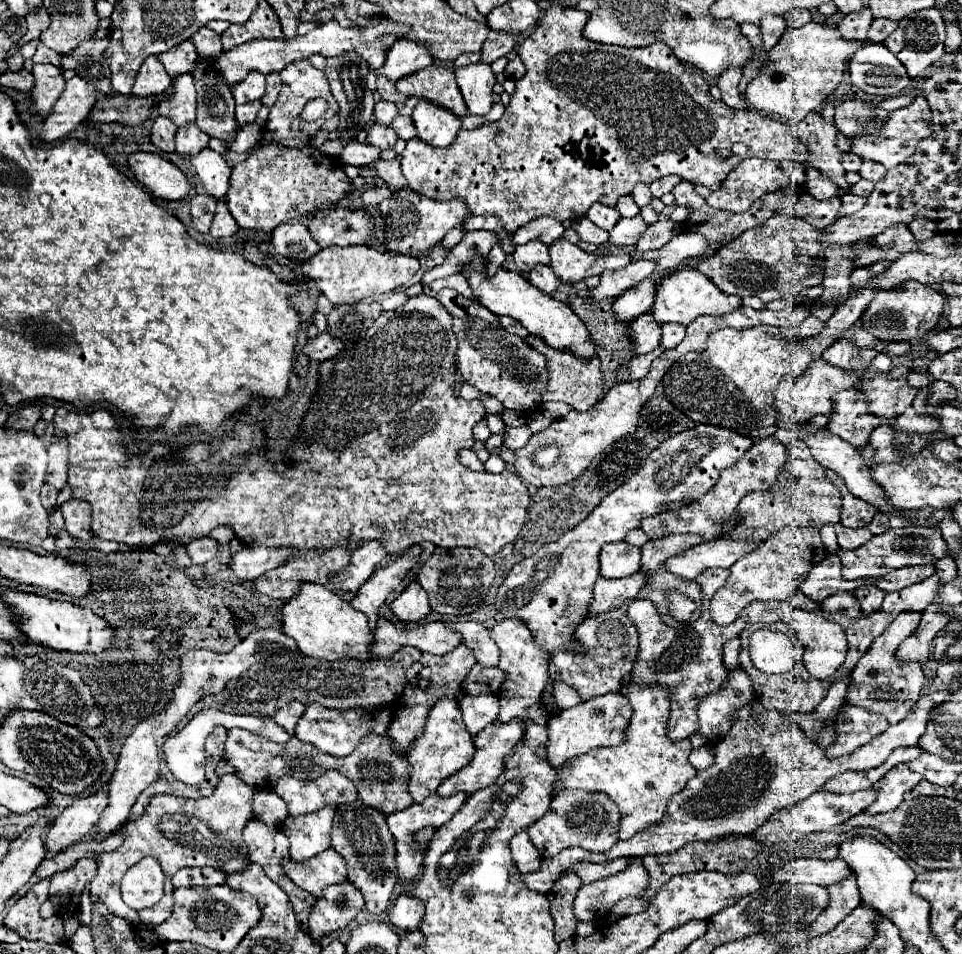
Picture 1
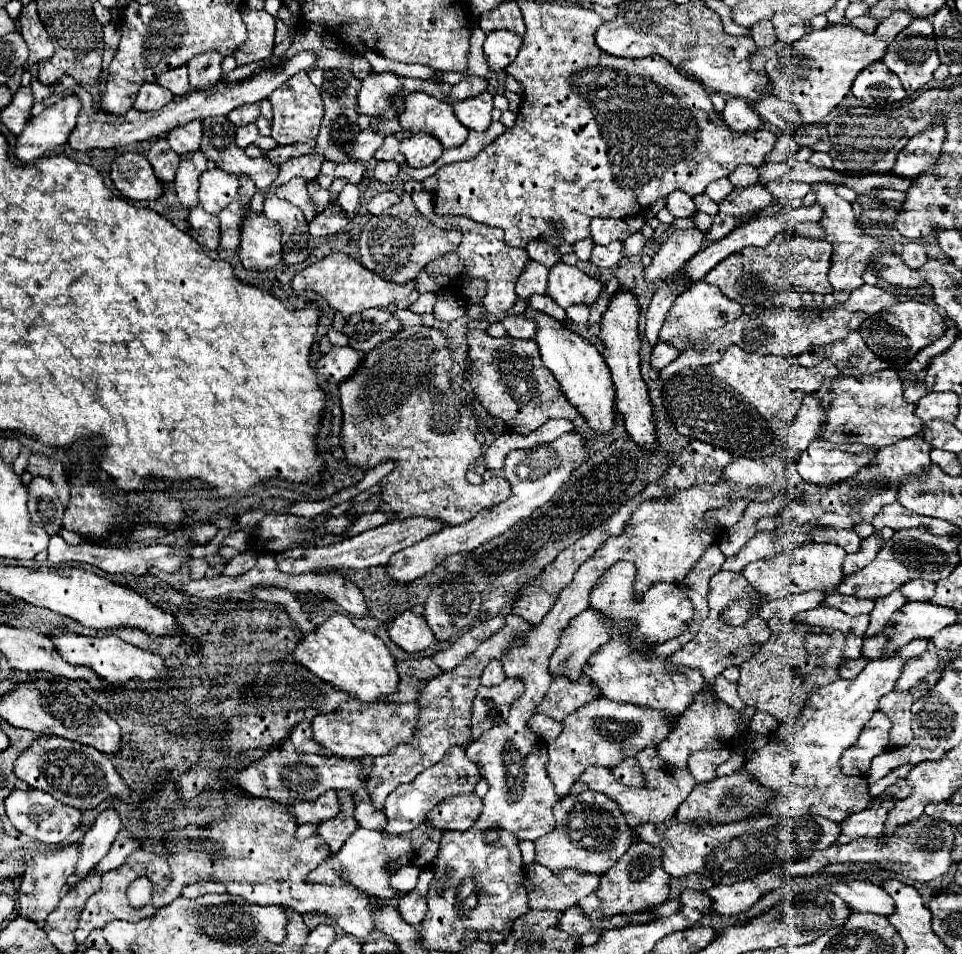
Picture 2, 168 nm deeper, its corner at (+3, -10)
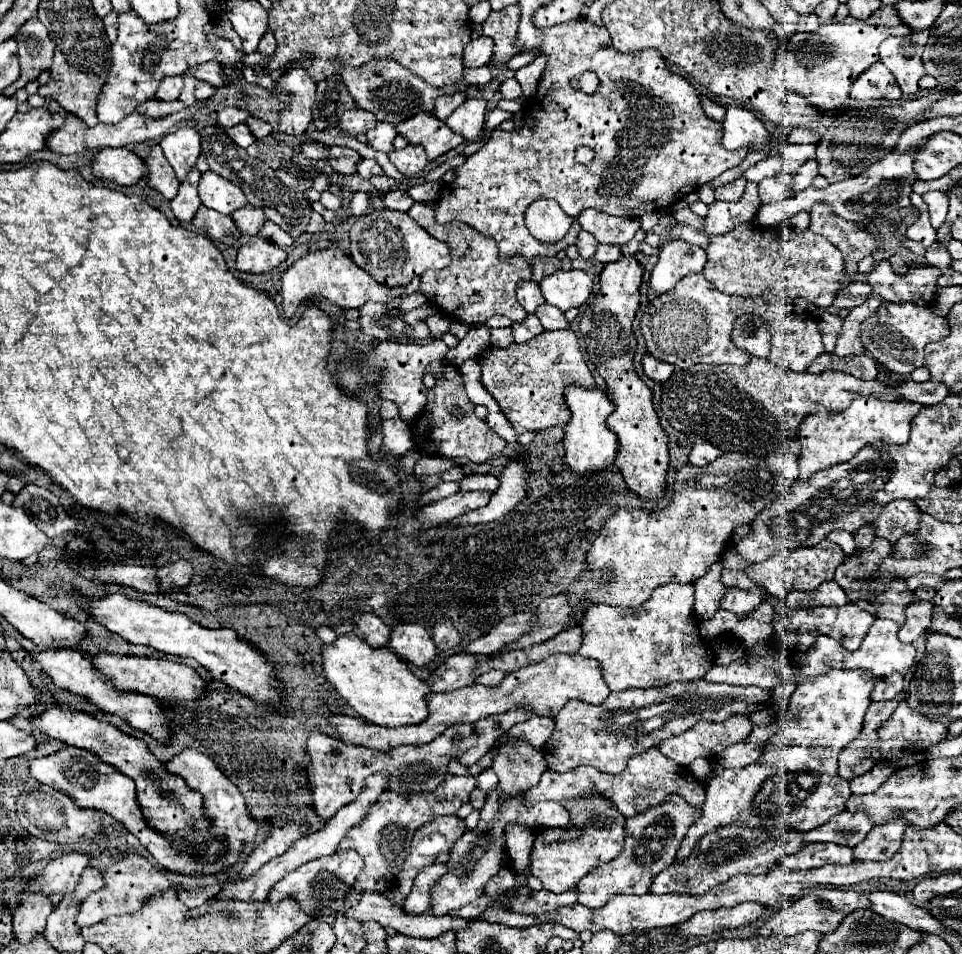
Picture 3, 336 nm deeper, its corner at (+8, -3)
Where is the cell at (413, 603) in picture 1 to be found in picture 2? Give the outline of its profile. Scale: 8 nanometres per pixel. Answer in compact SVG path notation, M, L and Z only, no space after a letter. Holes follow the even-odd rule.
M404 611L390 623L390 639L402 647L406 653L420 653L434 643L434 633L430 631L424 617L416 617L410 611Z

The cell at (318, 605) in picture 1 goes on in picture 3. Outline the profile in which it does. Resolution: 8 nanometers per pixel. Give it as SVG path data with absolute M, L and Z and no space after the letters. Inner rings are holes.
M347 632L339 634L331 644L325 644L321 656L325 678L367 722L397 728L419 724L423 722L423 716L427 716L425 694L429 694L429 688L387 646L373 648L355 632Z

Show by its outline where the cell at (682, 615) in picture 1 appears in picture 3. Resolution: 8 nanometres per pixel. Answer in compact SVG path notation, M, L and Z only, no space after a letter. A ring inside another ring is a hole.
M693 584L657 586L647 604L635 610L615 608L607 604L591 604L579 624L583 630L583 644L577 652L585 658L593 658L599 662L603 680L611 692L621 692L629 688L659 688L671 682L699 680L713 666L713 652L709 654L709 646L699 636L699 628L689 620L691 610L693 610Z

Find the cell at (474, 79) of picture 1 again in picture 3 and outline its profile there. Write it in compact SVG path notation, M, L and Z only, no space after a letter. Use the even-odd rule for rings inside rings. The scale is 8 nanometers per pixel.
M467 98L445 122L451 130L465 136L467 140L475 140L485 124L485 100L481 98Z

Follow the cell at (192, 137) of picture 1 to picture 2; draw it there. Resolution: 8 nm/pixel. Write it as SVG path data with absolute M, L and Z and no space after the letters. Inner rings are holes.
M196 151L188 159L180 161L174 189L176 189L178 201L186 209L194 209L198 205L198 179L200 179L200 173L206 171L206 161L208 159L200 151Z

